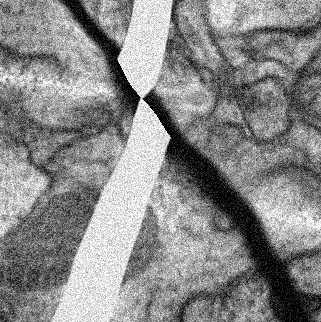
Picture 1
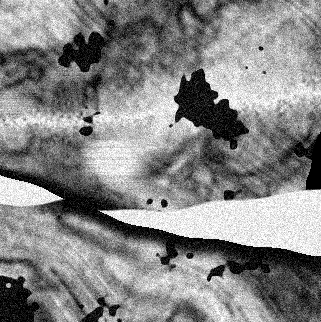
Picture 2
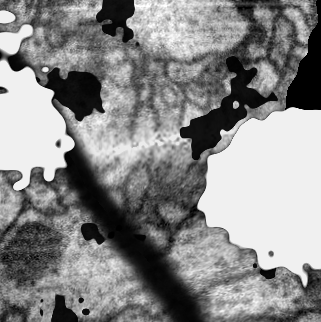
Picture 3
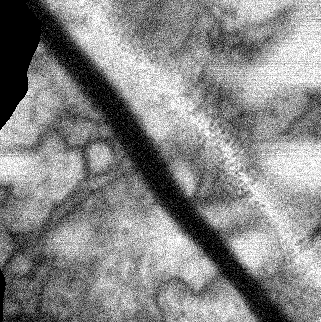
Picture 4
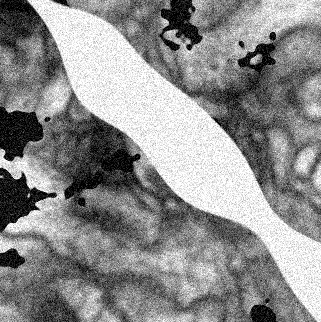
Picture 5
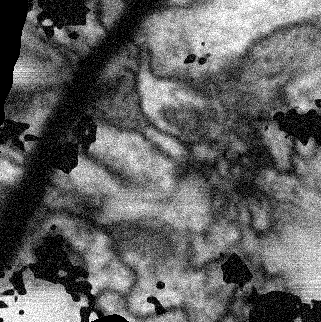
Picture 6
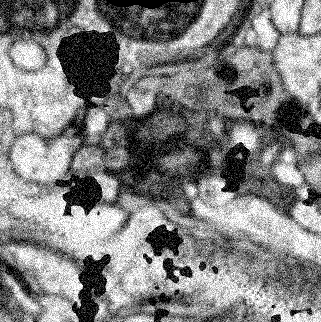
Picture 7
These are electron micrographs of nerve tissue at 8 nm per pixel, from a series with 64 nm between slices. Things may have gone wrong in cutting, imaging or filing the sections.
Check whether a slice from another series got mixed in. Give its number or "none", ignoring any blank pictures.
7

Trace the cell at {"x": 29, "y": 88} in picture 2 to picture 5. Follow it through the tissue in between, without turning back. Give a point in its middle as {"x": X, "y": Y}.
{"x": 8, "y": 68}

